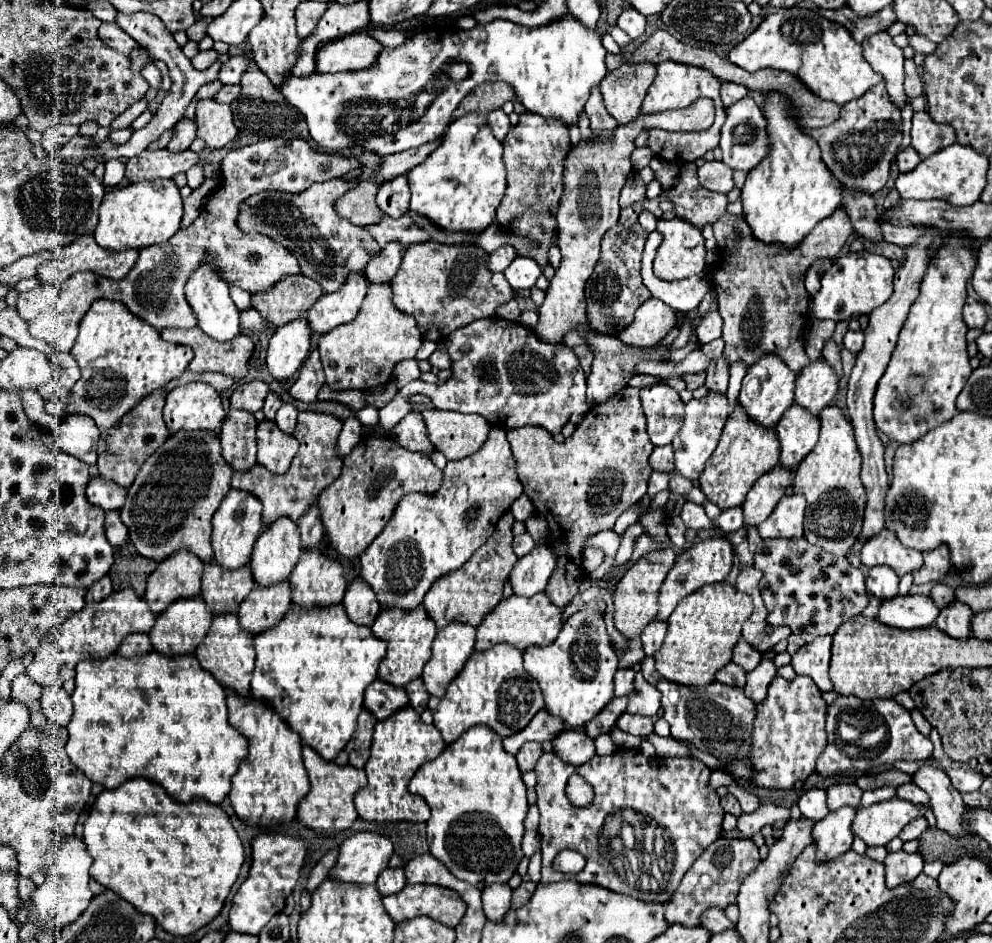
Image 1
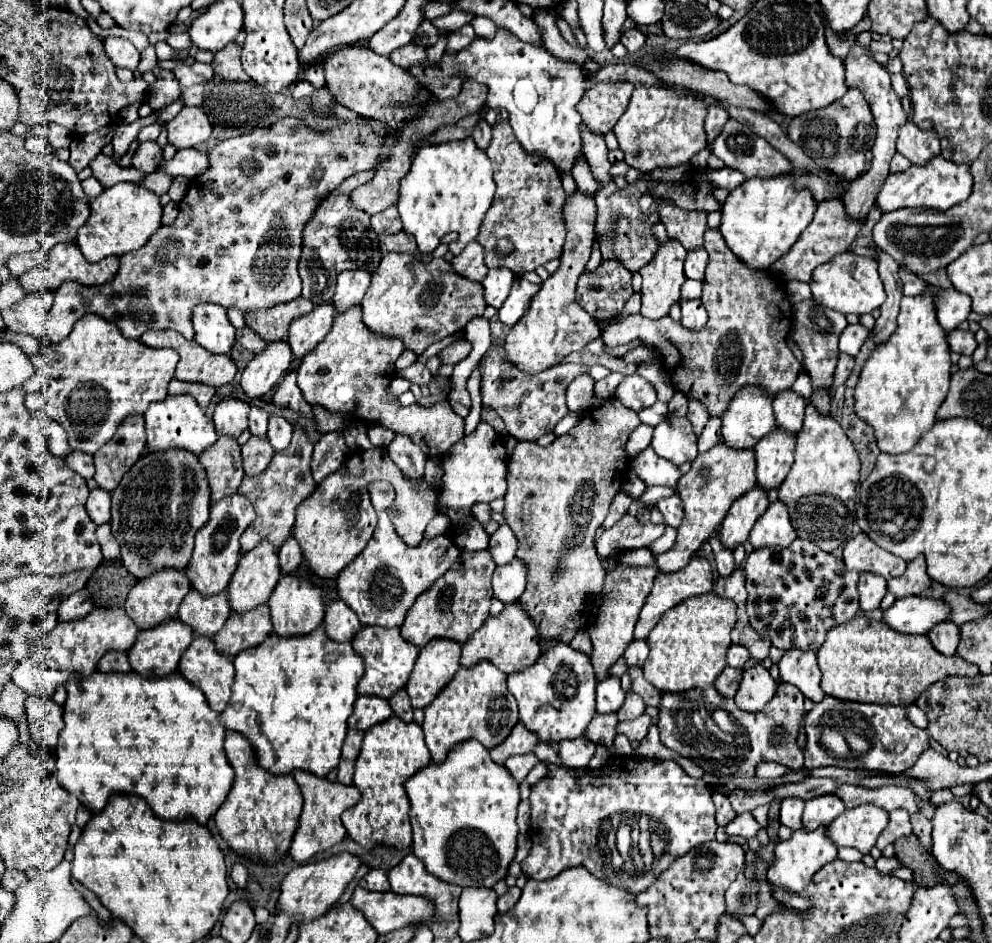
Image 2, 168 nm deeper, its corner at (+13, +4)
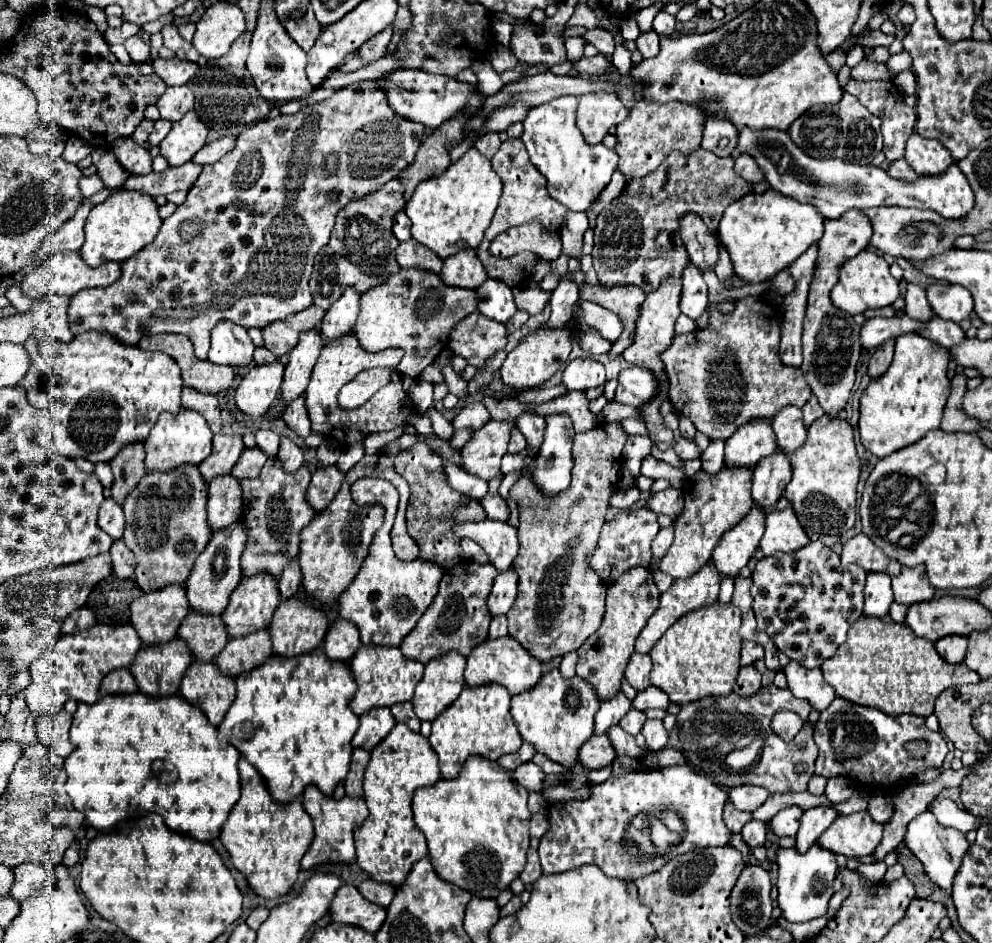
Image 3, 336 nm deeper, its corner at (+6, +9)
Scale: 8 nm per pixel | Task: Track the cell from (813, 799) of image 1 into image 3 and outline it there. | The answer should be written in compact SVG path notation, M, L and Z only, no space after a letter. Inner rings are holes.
M788 806L788 808L780 810L768 824L770 824L772 832L778 836L794 836L800 828L802 814L804 814L804 810L800 806Z

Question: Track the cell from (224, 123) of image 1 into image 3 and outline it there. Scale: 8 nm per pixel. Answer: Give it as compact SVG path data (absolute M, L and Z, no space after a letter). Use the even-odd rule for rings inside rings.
M190 110L182 120L172 122L172 130L160 142L160 152L166 156L170 166L180 166L192 160L192 156L206 144L206 136L208 126L194 110Z

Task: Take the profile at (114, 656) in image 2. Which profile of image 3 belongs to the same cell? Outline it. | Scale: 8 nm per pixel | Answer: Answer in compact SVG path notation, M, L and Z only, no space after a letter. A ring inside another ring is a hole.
M118 668L104 676L98 692L100 692L100 696L106 696L110 692L136 692L136 690L138 690L138 686L136 686L136 680L130 674L130 670Z

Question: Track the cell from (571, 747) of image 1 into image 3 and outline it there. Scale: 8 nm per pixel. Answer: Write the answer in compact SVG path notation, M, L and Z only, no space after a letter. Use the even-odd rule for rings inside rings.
M594 734L586 744L582 744L582 748L578 750L578 758L588 770L592 770L592 768L602 768L612 764L616 754L606 734L602 736Z

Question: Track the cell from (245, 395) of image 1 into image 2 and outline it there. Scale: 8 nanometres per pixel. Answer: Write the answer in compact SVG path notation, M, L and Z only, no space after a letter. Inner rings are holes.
M225 399L217 403L213 413L217 435L231 435L233 439L237 439L247 429L247 413L249 413L249 405L243 401Z

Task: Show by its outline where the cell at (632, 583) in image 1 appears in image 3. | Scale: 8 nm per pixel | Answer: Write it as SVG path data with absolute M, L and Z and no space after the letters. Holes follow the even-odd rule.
M642 566L630 568L614 584L608 586L604 620L600 628L584 642L584 646L580 646L578 650L580 658L576 666L576 674L584 676L588 682L594 684L600 700L606 700L608 696L614 696L620 690L620 680L624 676L628 658L634 652L634 640L644 628L646 620L658 608L658 598L660 592L656 588L652 572Z

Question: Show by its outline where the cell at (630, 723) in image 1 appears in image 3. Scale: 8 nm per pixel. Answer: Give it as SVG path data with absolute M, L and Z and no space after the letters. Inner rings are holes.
M646 720L644 728L642 728L642 734L646 738L648 750L652 750L652 752L662 750L668 744L668 732L662 726L662 720Z

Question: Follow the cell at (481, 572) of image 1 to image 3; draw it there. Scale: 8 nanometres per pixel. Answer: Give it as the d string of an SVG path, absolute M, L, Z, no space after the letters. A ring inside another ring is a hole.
M462 560L458 562L458 566L448 568L440 582L436 600L432 600L428 612L424 612L424 616L418 620L416 628L406 636L406 640L402 640L400 648L404 656L420 660L422 664L446 654L448 650L458 650L460 654L468 656L468 652L476 644L488 638L492 614L486 606L486 600L490 596L496 576L498 570L492 564L476 564L472 560Z

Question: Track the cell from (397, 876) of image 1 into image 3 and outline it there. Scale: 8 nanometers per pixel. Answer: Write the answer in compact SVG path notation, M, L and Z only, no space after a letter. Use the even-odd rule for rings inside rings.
M366 878L358 888L360 888L364 898L368 898L368 900L380 904L380 906L388 906L392 902L392 898L394 898L394 886L386 884L386 882Z

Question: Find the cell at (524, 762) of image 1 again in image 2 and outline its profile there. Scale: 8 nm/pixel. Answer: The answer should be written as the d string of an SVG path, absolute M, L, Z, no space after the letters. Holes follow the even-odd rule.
M527 753L527 755L517 755L517 757L509 757L509 759L505 761L507 771L511 773L511 777L513 777L517 783L525 781L527 773L529 773L535 765L537 765L537 757L535 757L533 753Z

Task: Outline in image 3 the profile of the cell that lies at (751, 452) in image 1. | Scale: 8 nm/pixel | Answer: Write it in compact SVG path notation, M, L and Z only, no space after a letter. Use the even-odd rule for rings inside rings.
M724 464L716 474L708 474L698 470L684 482L684 512L674 520L676 536L672 546L668 548L666 556L660 560L660 570L670 574L672 578L686 578L700 570L712 556L714 546L718 544L720 536L738 524L744 514L754 506L752 504L752 468L728 466Z

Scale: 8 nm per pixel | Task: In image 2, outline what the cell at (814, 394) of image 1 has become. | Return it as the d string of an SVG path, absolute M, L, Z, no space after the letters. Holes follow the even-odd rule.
M791 389L783 391L773 399L773 413L779 429L789 435L797 435L805 417L805 401Z

